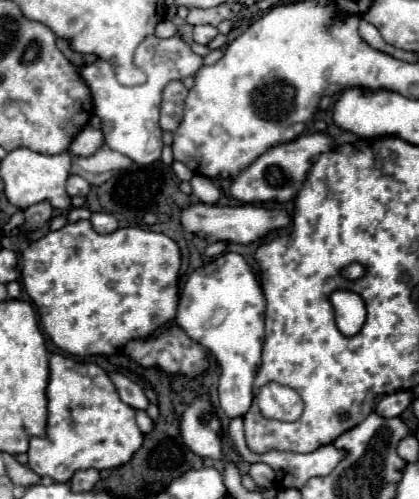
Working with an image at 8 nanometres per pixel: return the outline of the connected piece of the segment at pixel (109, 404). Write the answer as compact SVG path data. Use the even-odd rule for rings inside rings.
M65 355L49 359L49 425L47 439L29 441L29 467L57 483L67 483L77 469L111 469L127 463L141 447L143 433L135 423L135 411L123 403L107 373L95 363L79 363Z

